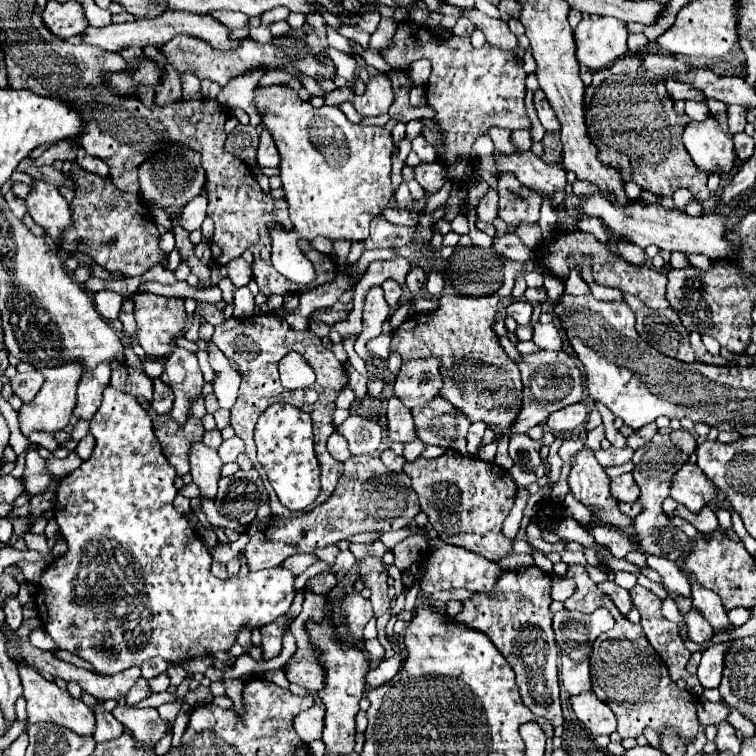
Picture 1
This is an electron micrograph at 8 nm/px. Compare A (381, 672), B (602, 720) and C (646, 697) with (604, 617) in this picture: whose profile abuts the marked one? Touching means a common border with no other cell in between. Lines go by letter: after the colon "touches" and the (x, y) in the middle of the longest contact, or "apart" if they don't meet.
A: apart
B: touches (580, 693)
C: touches (596, 638)

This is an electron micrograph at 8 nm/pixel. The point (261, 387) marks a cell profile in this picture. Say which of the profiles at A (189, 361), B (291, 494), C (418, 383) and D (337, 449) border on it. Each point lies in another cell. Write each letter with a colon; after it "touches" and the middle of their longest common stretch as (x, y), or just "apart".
A: apart
B: touches (260, 462)
C: apart
D: touches (328, 450)

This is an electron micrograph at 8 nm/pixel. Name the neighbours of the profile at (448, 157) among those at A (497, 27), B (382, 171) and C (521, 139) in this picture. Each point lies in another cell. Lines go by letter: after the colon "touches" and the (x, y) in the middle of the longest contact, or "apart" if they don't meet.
A: touches (502, 49)
B: apart
C: touches (520, 128)

